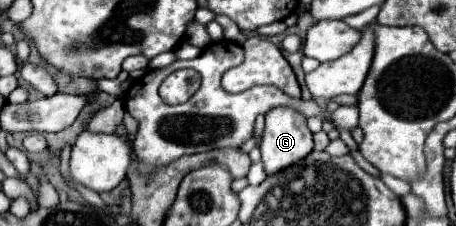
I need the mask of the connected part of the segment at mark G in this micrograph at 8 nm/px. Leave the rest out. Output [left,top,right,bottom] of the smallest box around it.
[260,107,312,175]

